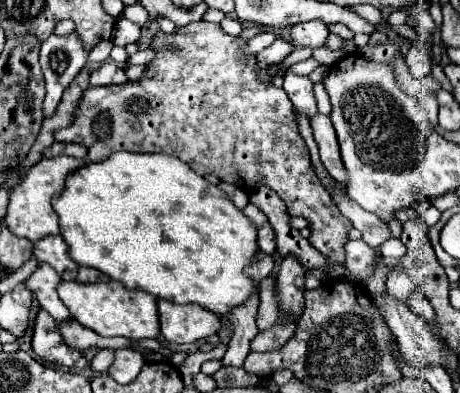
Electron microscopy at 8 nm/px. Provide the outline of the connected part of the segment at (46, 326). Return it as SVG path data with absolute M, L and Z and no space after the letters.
M38 310L36 314L34 330L32 330L32 350L36 352L36 356L40 356L46 362L52 362L64 368L76 368L76 370L90 368L90 362L96 354L96 348L90 348L84 352L68 348L60 338L54 318L46 310Z

